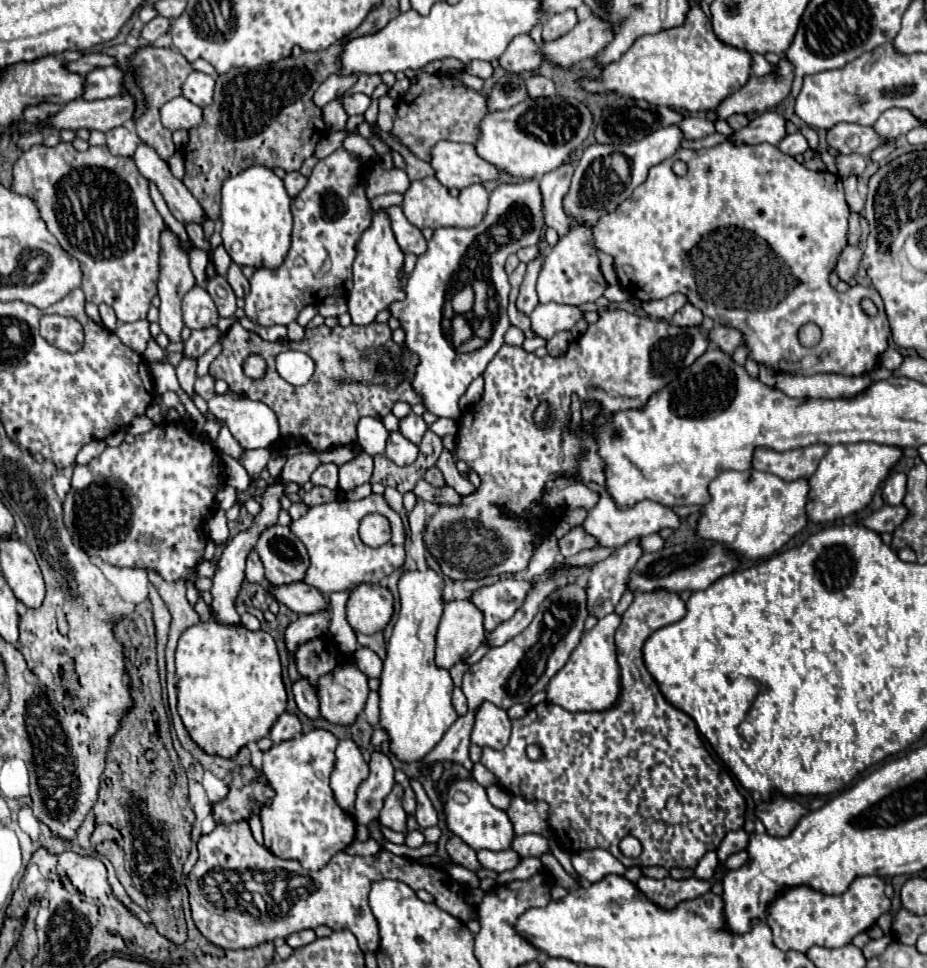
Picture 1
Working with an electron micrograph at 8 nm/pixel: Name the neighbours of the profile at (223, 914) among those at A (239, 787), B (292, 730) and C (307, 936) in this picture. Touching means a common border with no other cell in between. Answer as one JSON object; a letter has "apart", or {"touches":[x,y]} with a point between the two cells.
{"A":{"touches":[233,821]},"B":"apart","C":{"touches":[295,932]}}

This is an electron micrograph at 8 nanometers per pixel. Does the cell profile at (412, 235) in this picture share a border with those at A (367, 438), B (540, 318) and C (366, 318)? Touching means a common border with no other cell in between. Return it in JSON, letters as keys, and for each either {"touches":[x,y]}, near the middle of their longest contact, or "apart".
{"A":"apart","B":"apart","C":{"touches":[394,233]}}

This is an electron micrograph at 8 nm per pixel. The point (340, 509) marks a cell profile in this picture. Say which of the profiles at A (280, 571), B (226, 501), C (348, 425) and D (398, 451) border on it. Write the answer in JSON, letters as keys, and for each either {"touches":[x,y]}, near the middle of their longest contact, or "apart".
{"A":{"touches":[304,548]},"B":"apart","C":"apart","D":"apart"}

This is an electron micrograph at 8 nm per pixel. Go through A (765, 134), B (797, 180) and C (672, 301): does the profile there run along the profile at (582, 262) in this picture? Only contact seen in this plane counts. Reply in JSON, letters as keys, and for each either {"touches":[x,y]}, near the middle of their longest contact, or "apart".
{"A":"apart","B":{"touches":[592,238]},"C":"apart"}

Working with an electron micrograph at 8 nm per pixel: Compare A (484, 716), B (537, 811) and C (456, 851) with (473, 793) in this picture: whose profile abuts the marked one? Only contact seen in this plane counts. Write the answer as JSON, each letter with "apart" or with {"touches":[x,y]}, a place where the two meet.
{"A":"apart","B":{"touches":[511,823]},"C":{"touches":[464,841]}}

